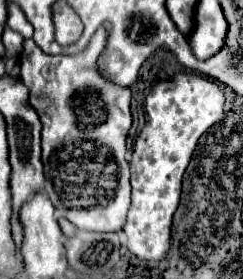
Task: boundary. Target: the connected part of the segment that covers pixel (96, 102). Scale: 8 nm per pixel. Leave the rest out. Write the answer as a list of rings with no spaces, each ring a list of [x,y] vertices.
[[[99,27],[89,45],[73,55],[47,55],[33,39],[23,41],[23,51],[19,55],[19,79],[31,91],[31,105],[35,105],[41,121],[41,161],[45,169],[45,193],[49,195],[55,209],[61,211],[75,227],[87,231],[121,231],[127,221],[129,211],[129,163],[125,159],[125,141],[131,127],[131,89],[111,83],[97,67],[99,55],[105,51],[107,33]]]

